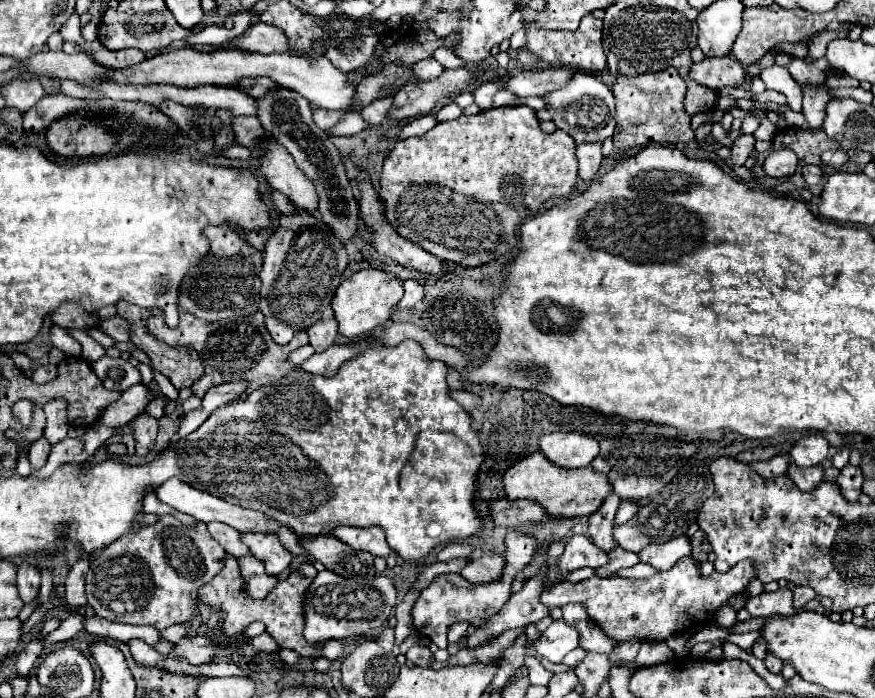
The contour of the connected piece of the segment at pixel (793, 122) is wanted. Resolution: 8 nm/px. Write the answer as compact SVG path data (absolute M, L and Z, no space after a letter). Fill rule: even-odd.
M769 105L769 109L773 109L775 113L785 113L785 119L787 119L787 125L789 125L789 127L799 127L799 129L811 129L811 131L815 131L815 129L813 129L813 127L807 123L807 119L803 117L803 113L791 111L787 105L785 105L785 107Z

